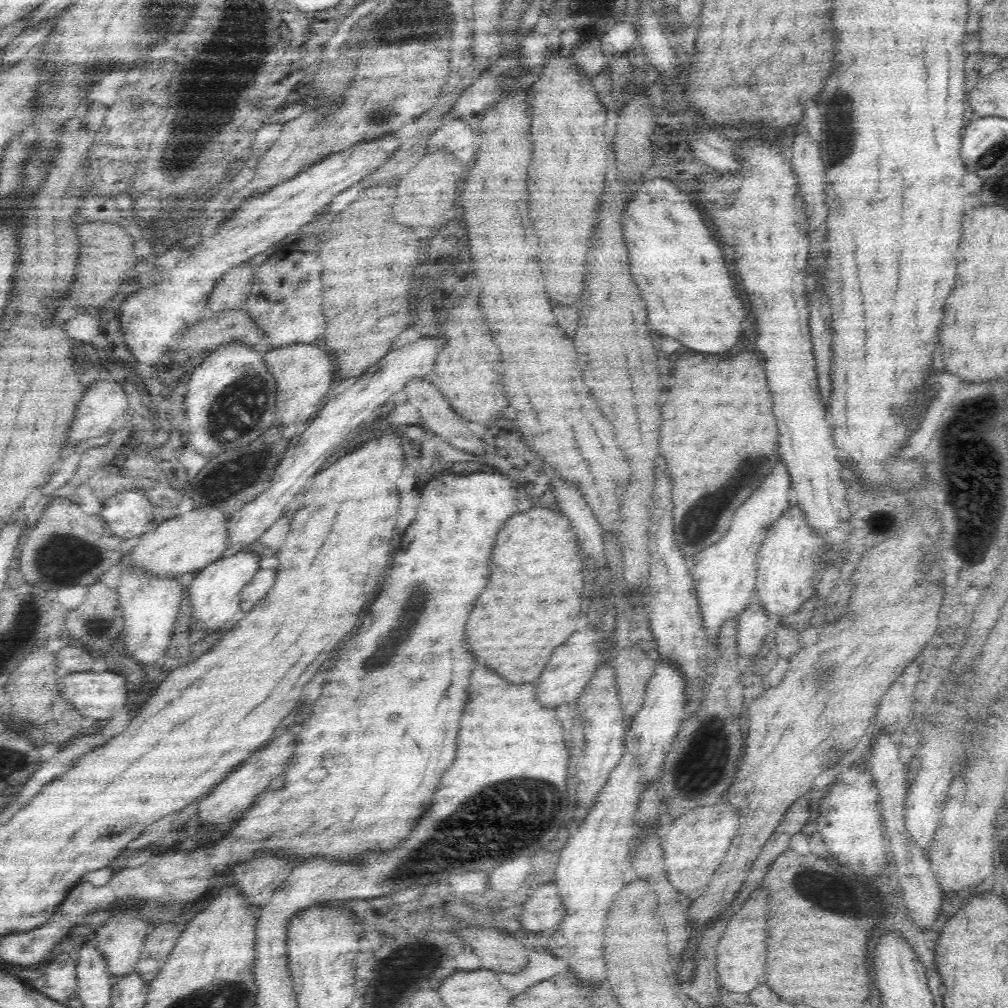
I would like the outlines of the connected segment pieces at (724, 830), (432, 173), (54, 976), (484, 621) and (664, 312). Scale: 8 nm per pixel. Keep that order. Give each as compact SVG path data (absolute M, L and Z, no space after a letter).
M718 802L714 806L700 806L682 814L674 820L662 834L662 852L664 868L672 886L682 894L692 894L698 888L706 886L712 874L722 864L728 846L738 830L738 808L728 802Z
M439 148L428 151L414 166L414 170L402 176L398 184L398 196L392 208L394 220L412 228L422 228L422 226L440 228L446 222L446 214L452 210L452 206L456 206L456 202L459 202L456 188L462 178L464 178L464 168L448 150Z
M62 953L52 957L45 968L46 984L41 990L42 994L68 1006L68 1000L72 1000L77 993L76 962L73 954Z
M533 506L529 511L516 513L514 516L508 518L505 524L506 528L502 528L498 534L496 540L496 546L494 546L494 552L492 552L492 574L490 574L490 580L488 580L488 586L486 590L482 592L482 596L478 598L474 610L470 612L470 618L468 618L468 624L466 624L466 642L470 644L470 652L476 656L476 660L480 664L486 664L490 666L492 670L496 670L504 680L508 680L510 684L516 684L516 682L526 682L526 684L532 684L536 682L536 678L544 672L552 652L562 646L578 628L578 618L580 618L580 602L582 602L582 590L584 590L584 564L582 564L582 556L578 552L578 546L576 546L576 538L574 538L574 532L570 528L570 520L566 518L559 509L550 509L548 507Z
M642 180L640 184L630 186L629 197L622 230L628 246L632 278L636 278L634 282L638 284L642 296L648 296L644 298L648 310L648 326L698 352L728 352L738 342L742 342L744 308L736 298L733 276L726 269L720 248L722 245L712 234L712 229L706 226L706 222L702 222L696 206L684 192L678 190L676 184L672 184L672 180Z

